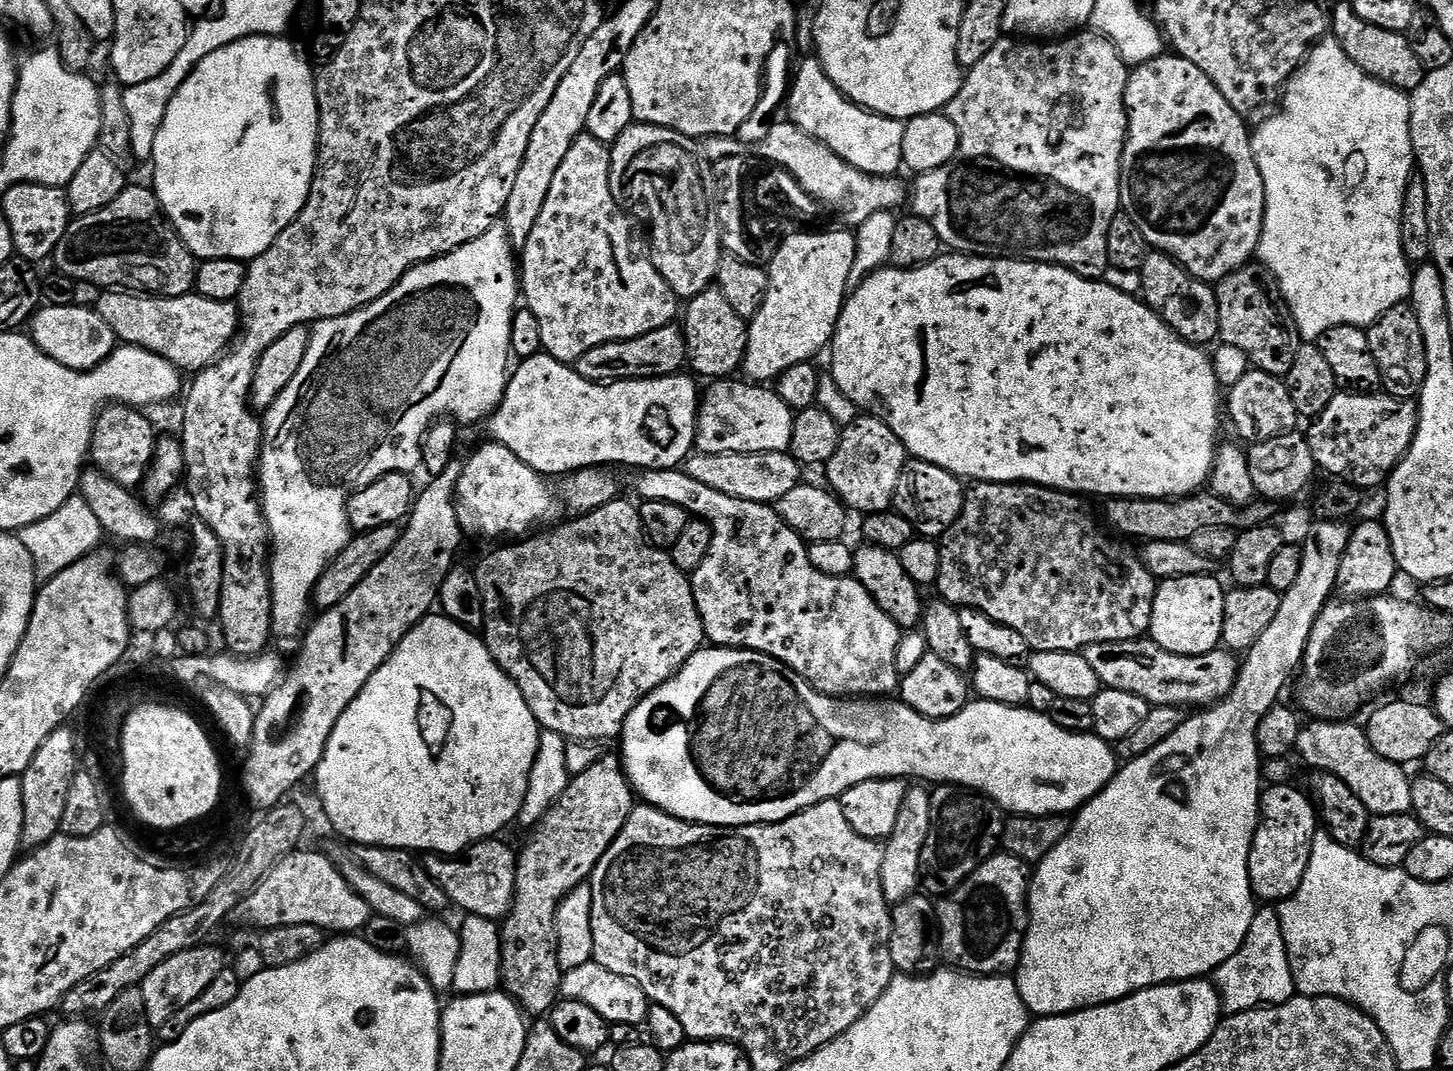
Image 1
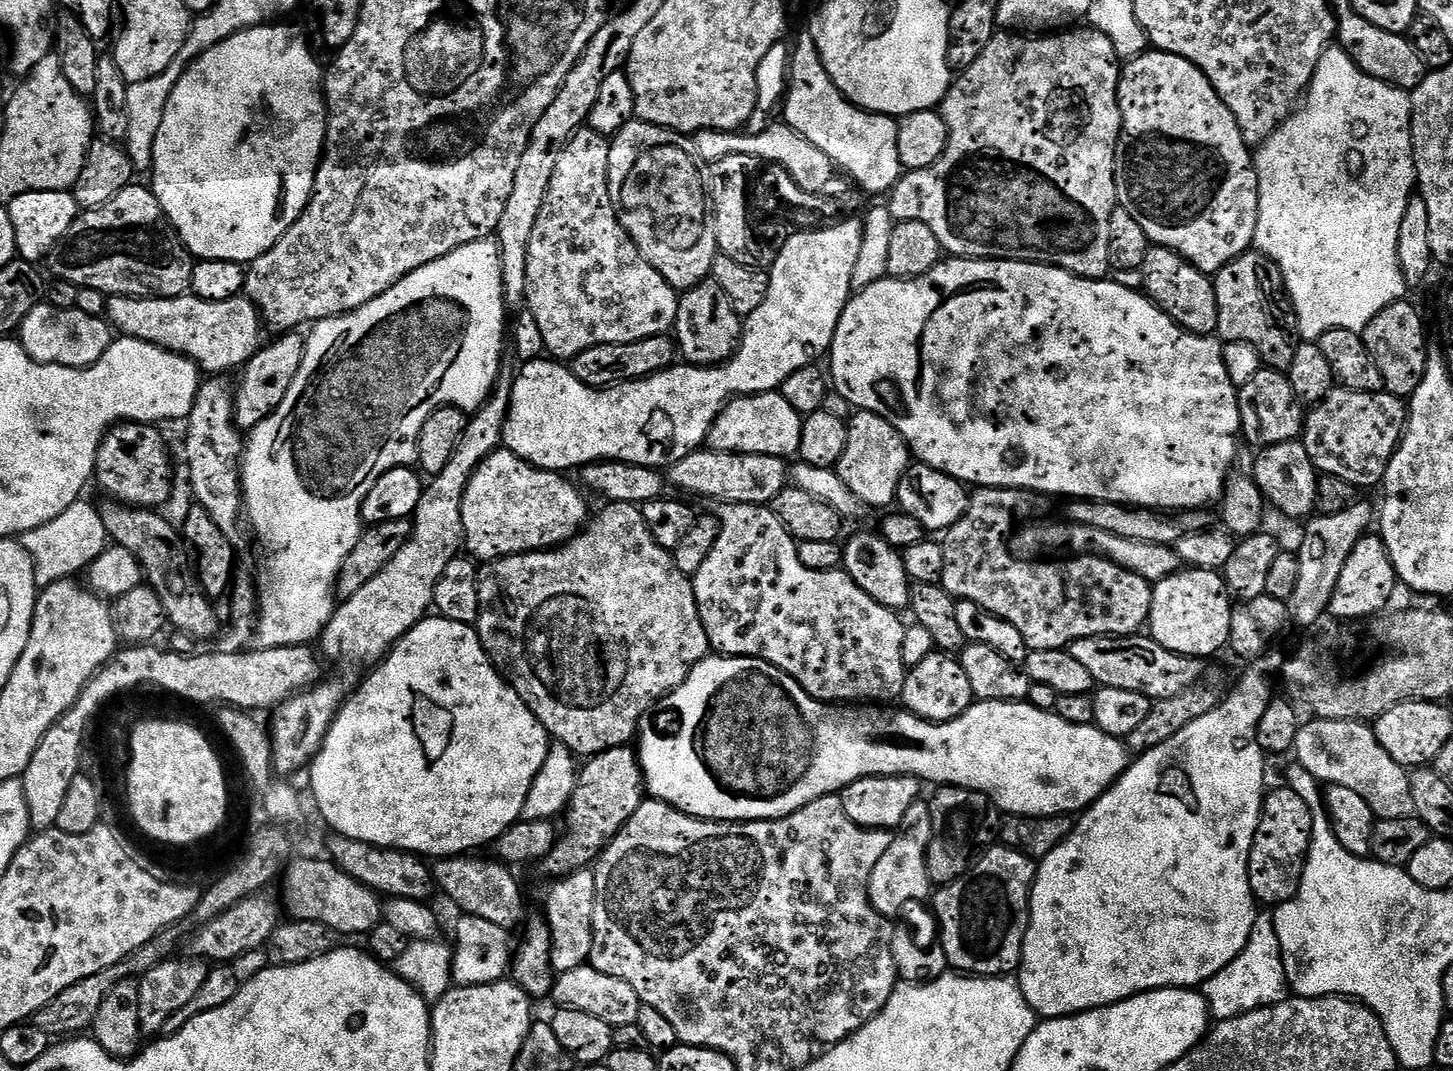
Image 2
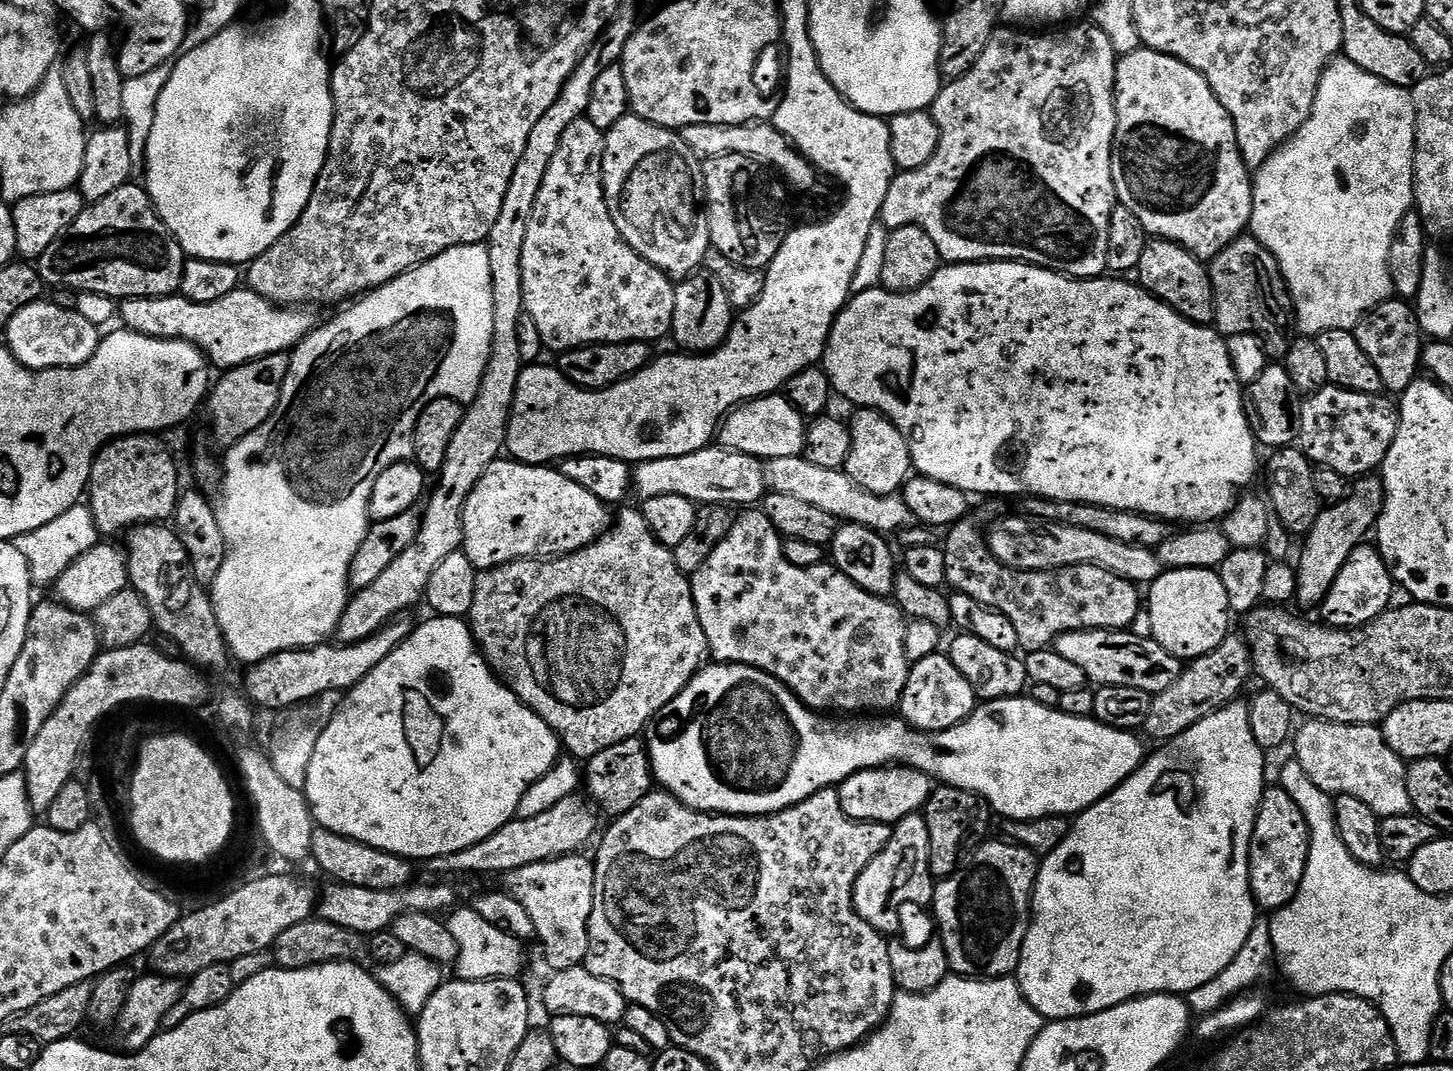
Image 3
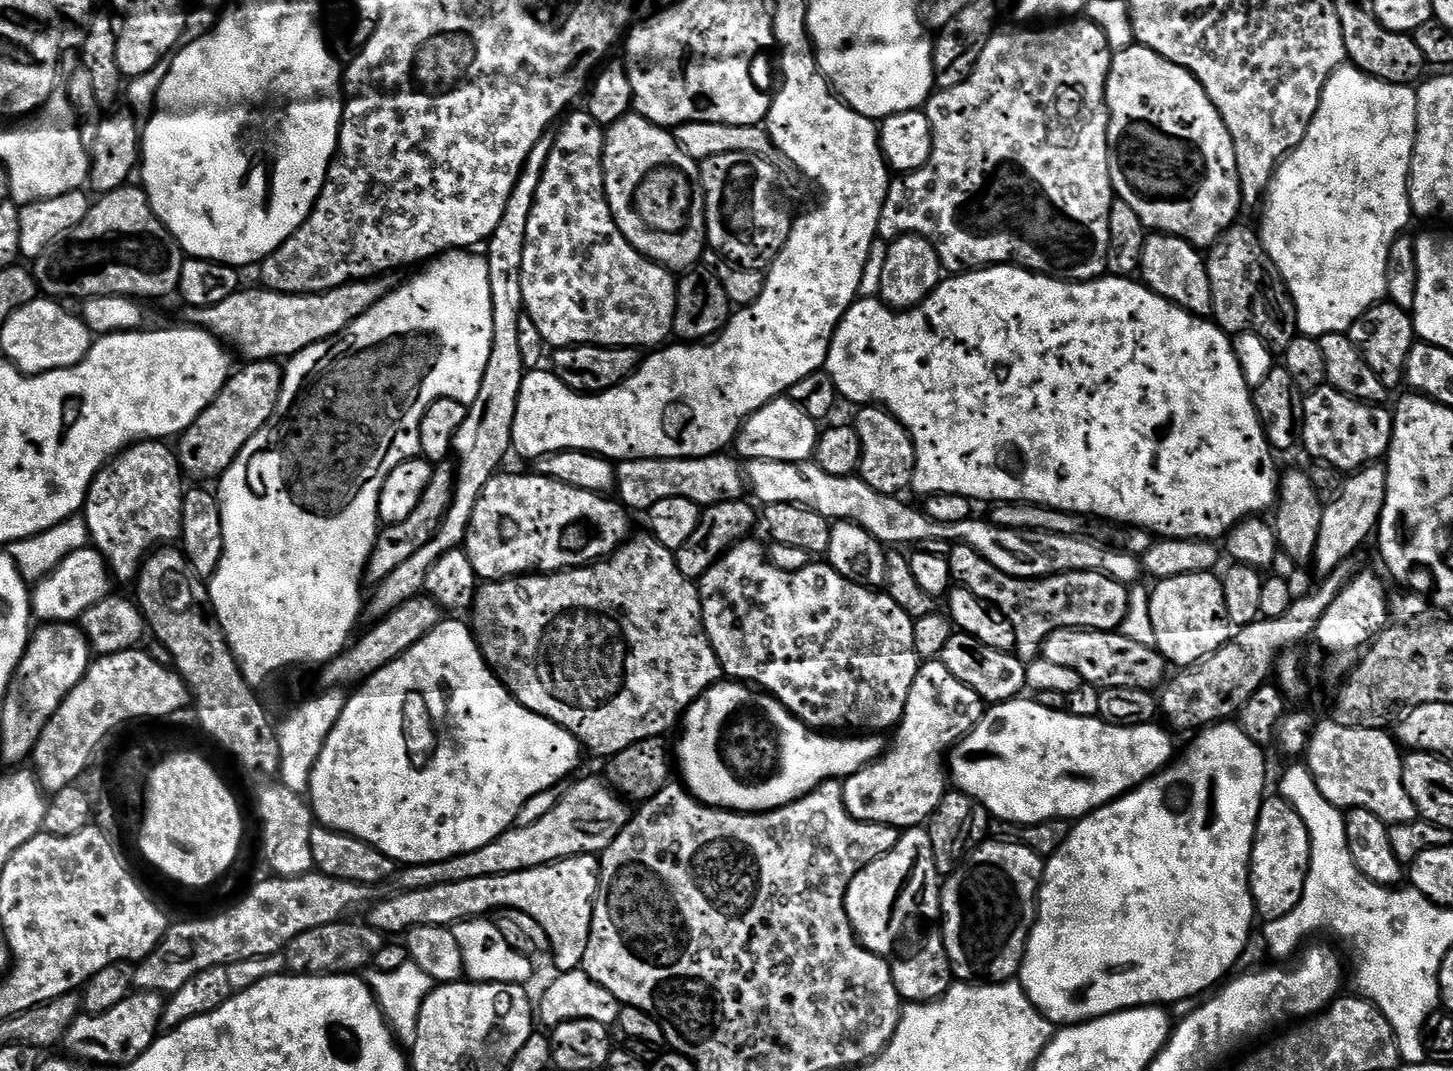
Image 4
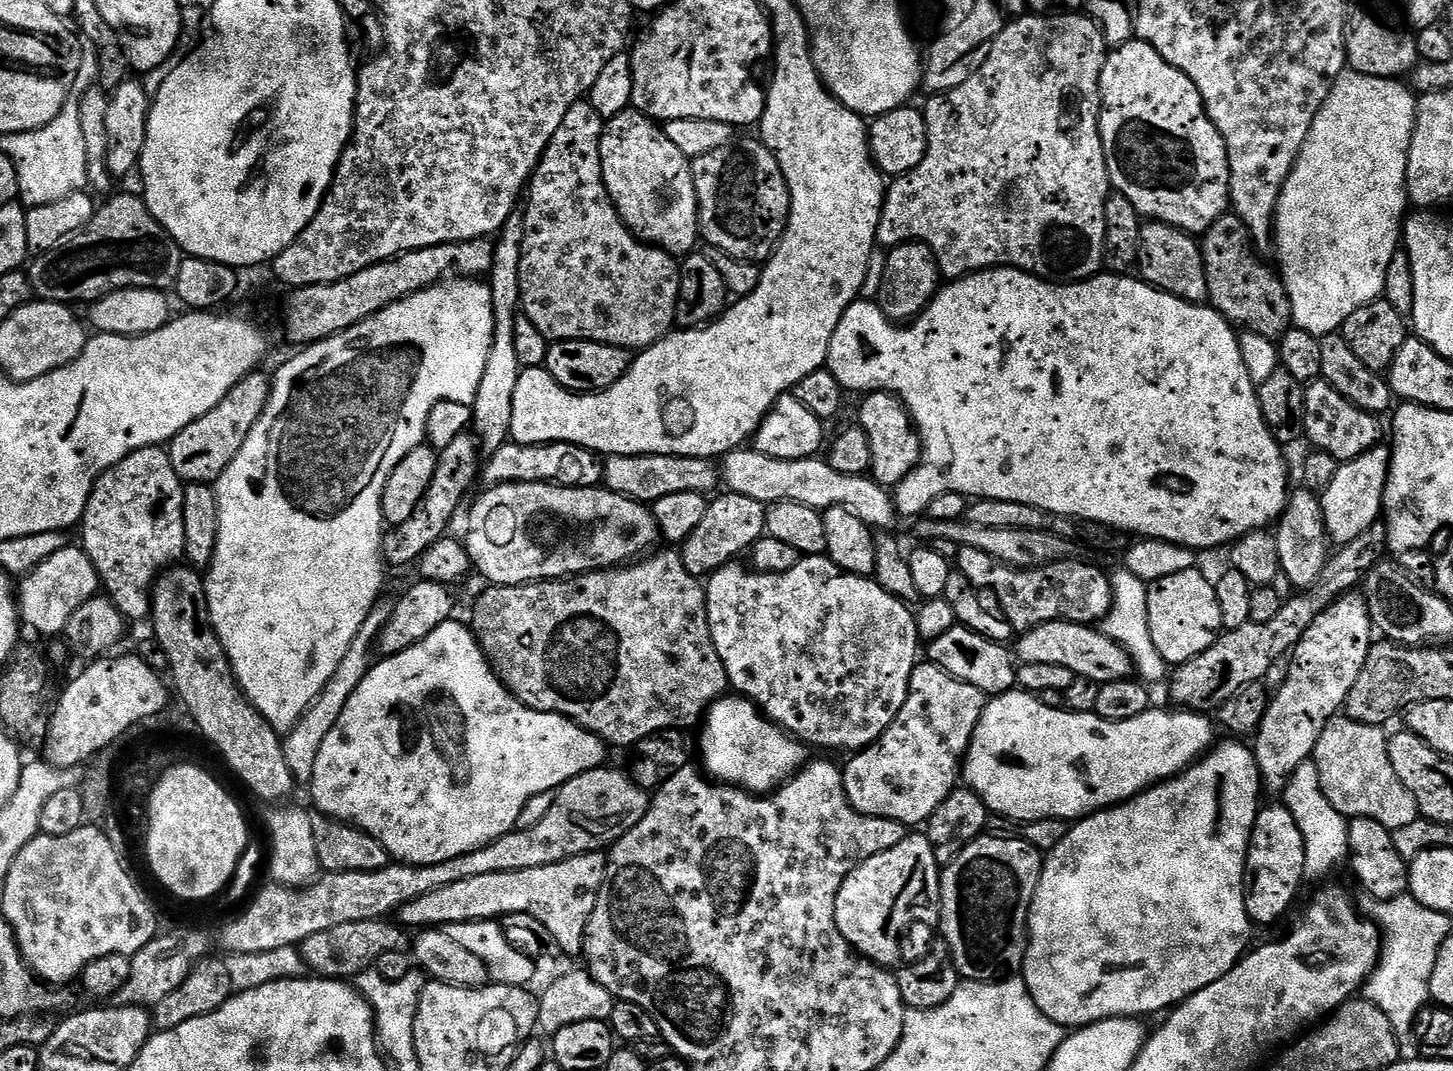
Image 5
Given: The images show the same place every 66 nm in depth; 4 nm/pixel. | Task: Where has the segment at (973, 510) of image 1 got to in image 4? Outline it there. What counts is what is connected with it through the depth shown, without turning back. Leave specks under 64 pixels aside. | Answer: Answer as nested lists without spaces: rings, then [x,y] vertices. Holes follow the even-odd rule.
[[[965,544],[955,545],[947,558],[953,581],[959,587],[970,590],[970,594],[983,600],[1012,623],[1016,635],[1014,652],[1025,662],[1037,659],[1041,655],[1044,639],[1058,630],[1087,628],[1094,632],[1115,632],[1128,617],[1129,589],[1101,572],[1067,572],[1057,576],[1043,576],[1040,580],[1019,580],[1010,574],[1002,574],[997,568],[990,566],[986,558],[982,558],[982,554],[978,554]]]

